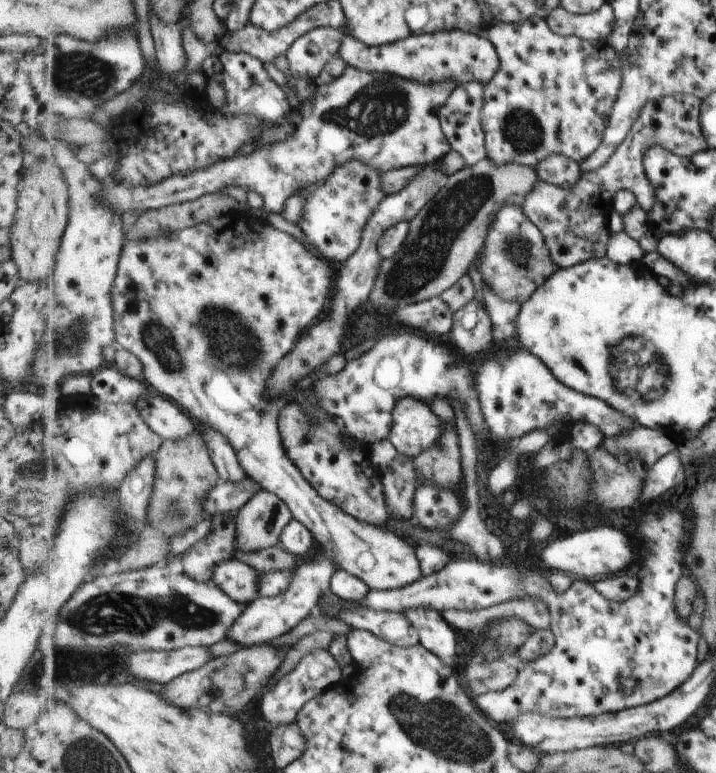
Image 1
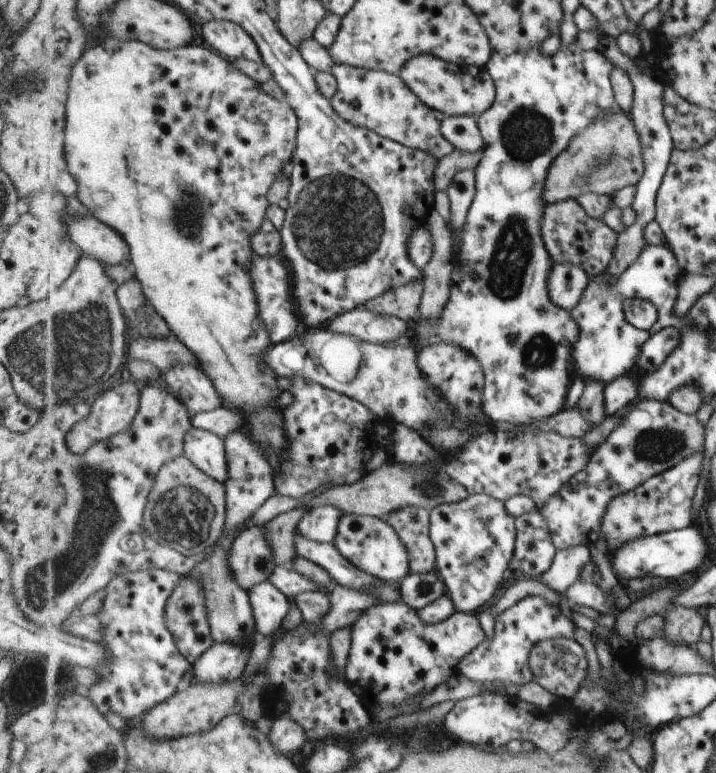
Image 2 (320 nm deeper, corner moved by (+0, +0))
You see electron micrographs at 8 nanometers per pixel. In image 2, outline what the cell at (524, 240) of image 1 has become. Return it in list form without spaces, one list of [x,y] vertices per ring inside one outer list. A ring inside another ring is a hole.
[[[554,262],[548,289],[555,304],[572,311],[584,298],[591,282],[591,276],[582,266]]]

